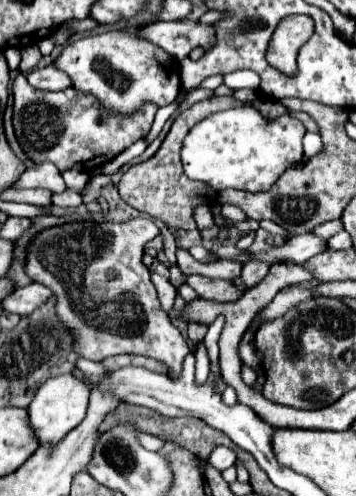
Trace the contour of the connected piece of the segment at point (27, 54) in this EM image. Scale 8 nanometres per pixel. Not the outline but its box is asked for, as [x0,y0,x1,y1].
[18,44,42,74]

